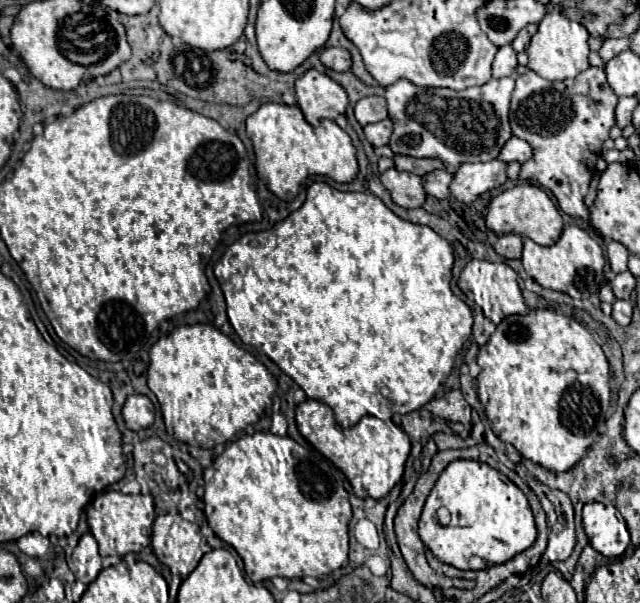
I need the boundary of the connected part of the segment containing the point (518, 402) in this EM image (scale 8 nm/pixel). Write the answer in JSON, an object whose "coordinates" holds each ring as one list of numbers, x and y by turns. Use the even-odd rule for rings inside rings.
{"coordinates":[[531,310,523,316,507,316,489,342,477,354,481,368,477,376,477,394,493,432,513,444,519,454,553,472,571,470,587,448,605,432,605,414,609,410,609,366,601,346,589,330,577,320,553,310]]}

